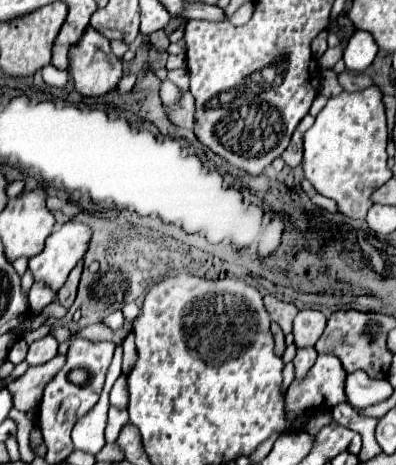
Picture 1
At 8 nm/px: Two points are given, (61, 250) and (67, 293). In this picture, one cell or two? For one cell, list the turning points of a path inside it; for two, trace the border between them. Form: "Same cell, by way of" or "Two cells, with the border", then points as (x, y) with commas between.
Two cells, with the border (56, 295), (62, 288), (62, 285), (68, 280), (70, 271), (83, 260)

